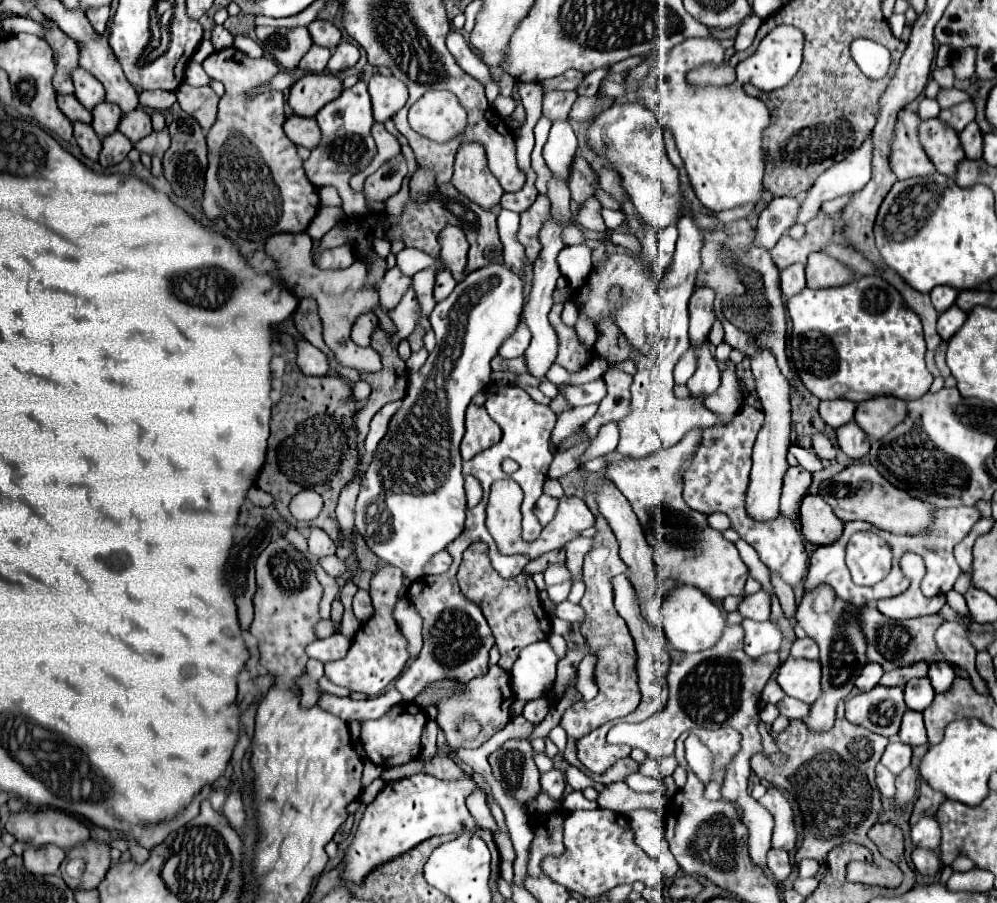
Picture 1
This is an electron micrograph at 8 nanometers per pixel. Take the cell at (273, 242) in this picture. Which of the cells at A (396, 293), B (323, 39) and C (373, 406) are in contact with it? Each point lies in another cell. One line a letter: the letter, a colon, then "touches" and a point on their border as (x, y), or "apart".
A: touches (378, 296)
B: apart
C: touches (363, 370)

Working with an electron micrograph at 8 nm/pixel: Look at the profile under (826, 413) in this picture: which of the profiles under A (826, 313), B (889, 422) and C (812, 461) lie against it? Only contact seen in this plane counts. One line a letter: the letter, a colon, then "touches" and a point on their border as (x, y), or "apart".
A: touches (840, 398)
B: touches (854, 411)
C: apart

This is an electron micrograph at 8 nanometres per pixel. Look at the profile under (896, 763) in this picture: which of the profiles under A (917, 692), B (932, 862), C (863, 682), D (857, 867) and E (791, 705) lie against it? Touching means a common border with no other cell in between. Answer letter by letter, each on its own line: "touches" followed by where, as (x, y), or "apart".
A: apart
B: apart
C: apart
D: touches (884, 750)
E: apart

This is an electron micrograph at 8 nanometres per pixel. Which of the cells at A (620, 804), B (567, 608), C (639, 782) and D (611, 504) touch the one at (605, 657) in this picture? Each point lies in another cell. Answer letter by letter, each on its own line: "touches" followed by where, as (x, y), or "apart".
A: touches (614, 781)
B: touches (583, 611)
C: touches (629, 774)
D: touches (616, 541)

